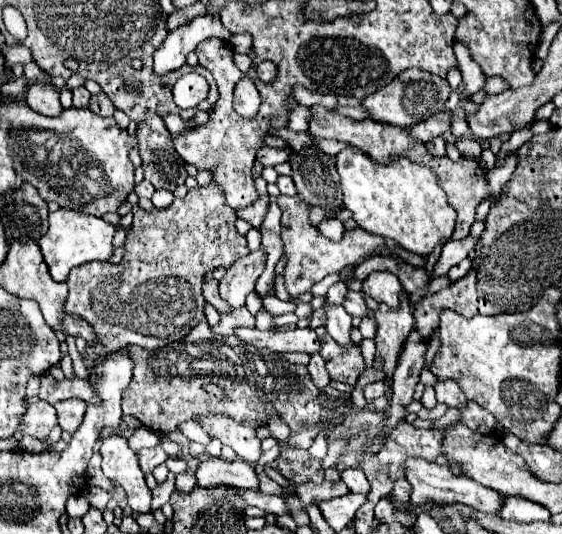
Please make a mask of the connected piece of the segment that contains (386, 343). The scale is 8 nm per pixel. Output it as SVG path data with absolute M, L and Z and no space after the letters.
M402 293L400 307L390 309L388 305L380 303L378 311L374 311L374 319L378 323L378 333L374 337L376 341L376 357L384 361L384 375L386 385L390 387L390 377L394 375L394 365L398 363L398 353L402 351L402 345L410 331L414 331L414 317L410 313L408 295Z

